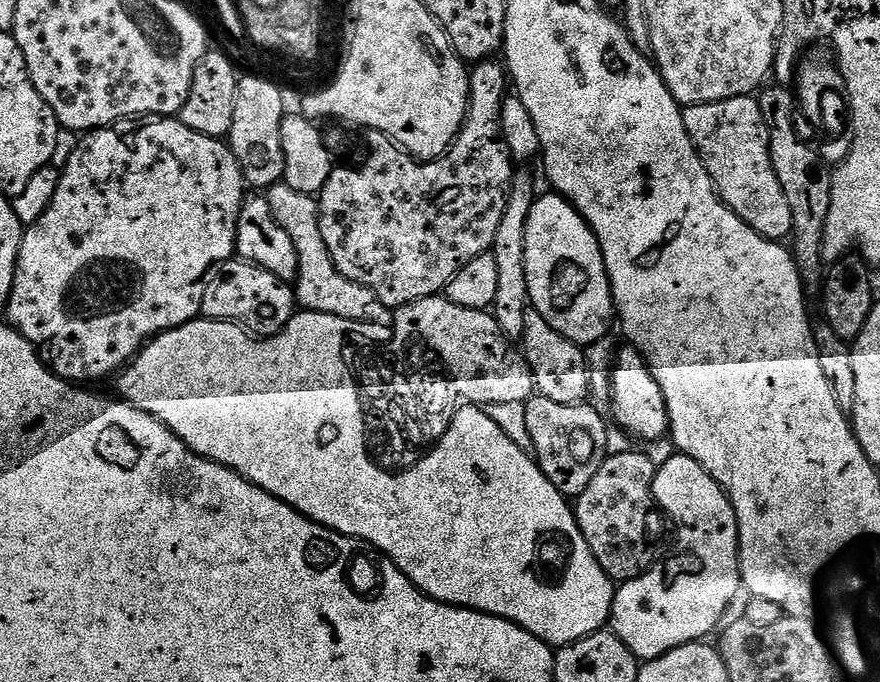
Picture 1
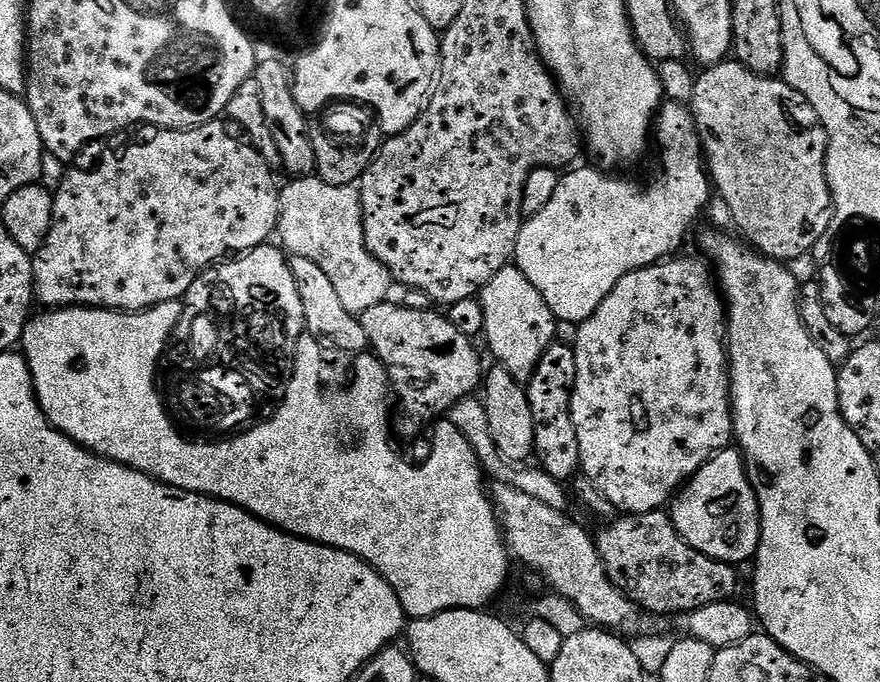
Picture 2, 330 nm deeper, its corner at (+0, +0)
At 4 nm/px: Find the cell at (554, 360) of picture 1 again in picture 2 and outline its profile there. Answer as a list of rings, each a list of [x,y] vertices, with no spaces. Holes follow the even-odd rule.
[[[509,266],[498,270],[498,274],[490,278],[478,299],[485,319],[482,340],[488,343],[496,359],[493,361],[499,367],[510,370],[518,383],[527,385],[538,366],[538,358],[542,358],[542,354],[546,354],[546,350],[557,339],[558,321],[550,306],[546,306],[546,298],[534,290],[530,278],[526,278],[520,268]]]

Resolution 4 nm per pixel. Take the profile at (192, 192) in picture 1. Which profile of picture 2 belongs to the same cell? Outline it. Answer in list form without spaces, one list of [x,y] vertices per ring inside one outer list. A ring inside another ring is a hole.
[[[215,119],[209,124],[201,124],[198,128],[160,130],[155,133],[153,140],[148,140],[145,144],[132,144],[125,152],[106,157],[97,168],[92,168],[89,172],[65,171],[63,182],[54,192],[52,229],[50,234],[46,234],[44,245],[32,256],[34,296],[39,303],[40,300],[44,303],[45,309],[83,306],[107,308],[113,312],[143,312],[145,308],[153,308],[162,302],[184,300],[188,296],[190,286],[194,286],[201,272],[233,254],[251,252],[252,249],[259,248],[273,239],[280,217],[280,188],[272,177],[275,176],[273,169],[260,157],[258,150],[254,150],[251,144],[243,139],[235,140],[220,123],[219,119]]]

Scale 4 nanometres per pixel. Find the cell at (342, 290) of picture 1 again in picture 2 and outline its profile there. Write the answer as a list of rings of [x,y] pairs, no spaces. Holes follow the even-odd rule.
[[[315,174],[292,178],[287,182],[288,185],[280,188],[280,217],[276,223],[283,251],[289,257],[306,258],[316,263],[330,278],[342,306],[346,306],[348,312],[359,314],[370,310],[370,306],[385,303],[389,299],[388,291],[394,288],[394,281],[390,270],[386,270],[386,266],[382,266],[382,262],[378,262],[366,246],[359,187],[330,186],[330,182],[322,182]]]

